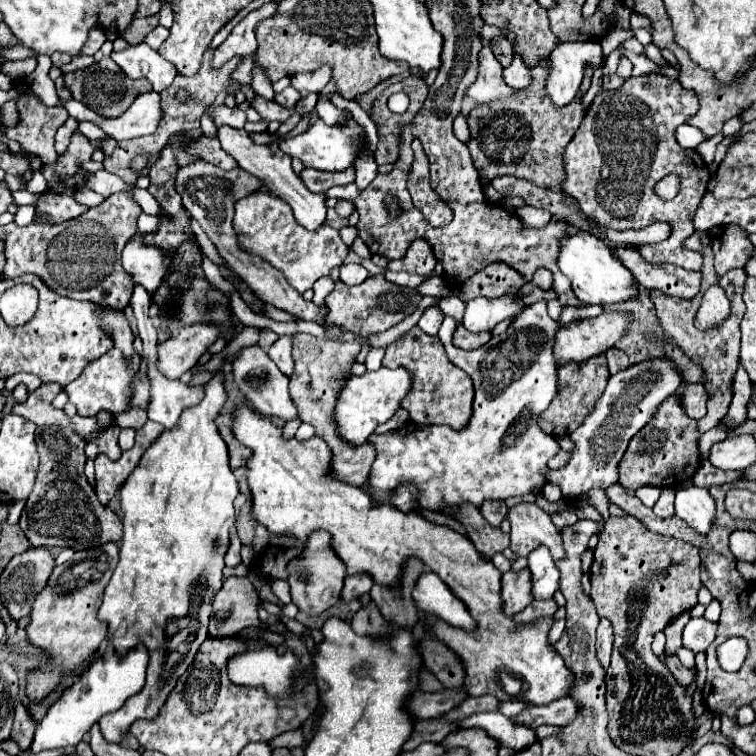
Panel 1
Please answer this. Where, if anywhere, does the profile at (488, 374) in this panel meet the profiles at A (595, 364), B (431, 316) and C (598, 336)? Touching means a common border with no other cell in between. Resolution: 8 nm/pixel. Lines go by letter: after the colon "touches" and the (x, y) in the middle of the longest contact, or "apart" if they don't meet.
A: touches (547, 406)
B: touches (440, 325)
C: touches (552, 343)

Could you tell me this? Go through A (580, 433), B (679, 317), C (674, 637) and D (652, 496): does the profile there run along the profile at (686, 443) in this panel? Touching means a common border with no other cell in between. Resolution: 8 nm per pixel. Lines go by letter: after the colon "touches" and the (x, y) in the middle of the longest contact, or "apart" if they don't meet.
A: touches (638, 431)
B: touches (696, 427)
C: apart
D: touches (647, 484)

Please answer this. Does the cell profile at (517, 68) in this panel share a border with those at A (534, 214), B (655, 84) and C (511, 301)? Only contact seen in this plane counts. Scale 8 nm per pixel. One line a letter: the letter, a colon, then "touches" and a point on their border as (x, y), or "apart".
A: apart
B: apart
C: apart

